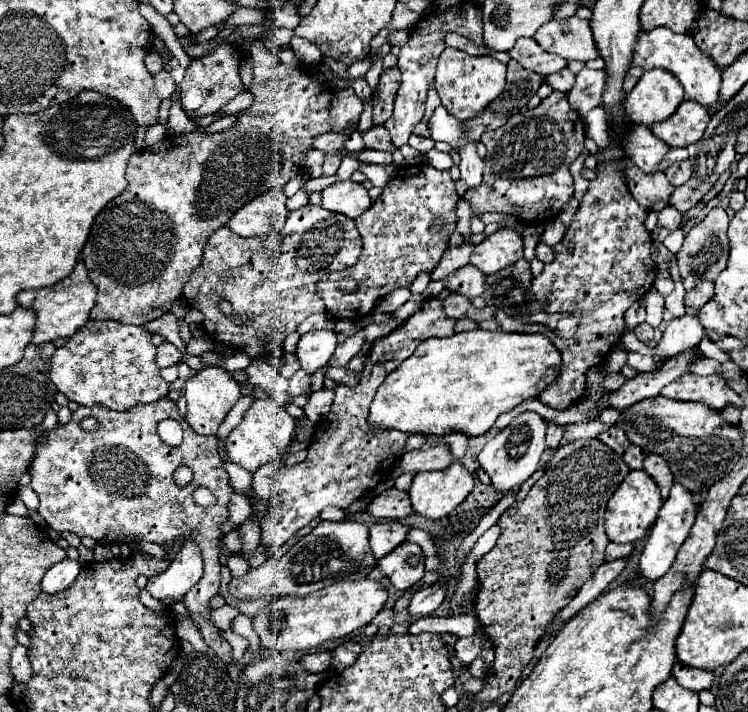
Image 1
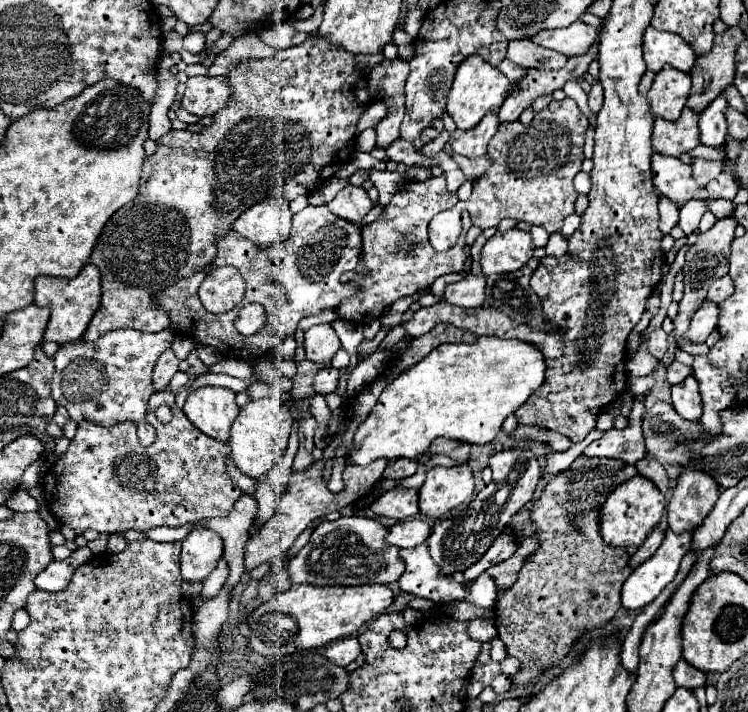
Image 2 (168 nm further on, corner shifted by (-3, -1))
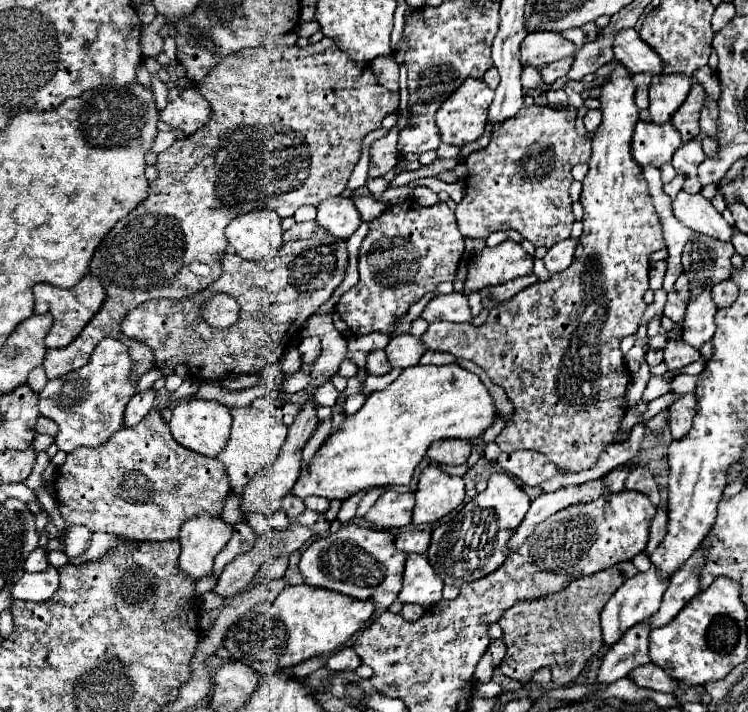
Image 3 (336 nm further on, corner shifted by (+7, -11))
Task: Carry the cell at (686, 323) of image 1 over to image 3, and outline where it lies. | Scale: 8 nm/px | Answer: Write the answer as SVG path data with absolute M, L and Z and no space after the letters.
M702 291L696 299L688 303L686 321L684 321L684 341L690 347L700 349L706 341L712 339L716 331L716 323L714 323L716 311L718 307L712 301L712 291Z

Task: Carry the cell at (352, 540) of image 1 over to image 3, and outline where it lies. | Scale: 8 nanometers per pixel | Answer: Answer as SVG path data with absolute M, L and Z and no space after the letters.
M342 525L340 531L308 545L302 553L300 573L308 585L338 591L356 599L372 599L380 607L390 607L402 587L406 553L394 547L396 535L390 531L360 525Z

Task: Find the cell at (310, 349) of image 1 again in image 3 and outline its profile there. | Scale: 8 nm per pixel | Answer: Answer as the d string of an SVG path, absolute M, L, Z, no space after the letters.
M306 337L306 339L302 339L302 343L298 345L298 349L302 353L302 361L304 363L314 363L316 357L320 355L320 339Z

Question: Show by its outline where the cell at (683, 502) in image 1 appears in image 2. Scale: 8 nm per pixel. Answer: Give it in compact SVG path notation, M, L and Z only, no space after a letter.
M666 529L664 541L658 547L658 551L648 561L638 565L630 573L630 577L624 581L624 585L622 585L622 605L626 609L642 609L644 605L652 603L658 597L658 593L676 577L680 561L686 555L686 551L690 549L690 543L692 543L692 533L674 533L672 529Z

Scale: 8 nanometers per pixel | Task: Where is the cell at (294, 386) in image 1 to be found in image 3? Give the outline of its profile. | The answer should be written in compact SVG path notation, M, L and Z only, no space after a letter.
M324 381L320 387L314 389L312 395L314 395L312 399L314 399L318 405L326 405L326 407L332 407L332 405L336 403L336 399L338 399L338 391L336 391L336 387L332 385L332 381Z

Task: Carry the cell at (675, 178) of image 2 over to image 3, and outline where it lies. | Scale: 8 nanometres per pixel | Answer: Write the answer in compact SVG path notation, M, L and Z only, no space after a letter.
M680 191L678 197L672 203L674 217L690 227L692 231L704 233L708 237L730 241L732 239L732 227L724 221L724 217L712 207L708 199L702 195L688 195L686 191Z

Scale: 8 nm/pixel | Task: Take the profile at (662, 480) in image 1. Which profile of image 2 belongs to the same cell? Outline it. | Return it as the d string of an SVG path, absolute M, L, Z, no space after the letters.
M644 457L644 459L640 459L640 461L636 463L636 469L638 469L638 473L640 473L642 477L654 481L656 487L658 487L664 495L668 493L668 483L670 483L670 479L668 479L668 475L666 475L666 469L664 469L654 457Z

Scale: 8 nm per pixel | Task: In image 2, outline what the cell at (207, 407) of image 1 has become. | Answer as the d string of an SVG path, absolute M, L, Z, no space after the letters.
M214 385L190 391L184 405L184 415L194 427L224 443L230 437L230 425L234 423L238 411L236 393L232 389Z

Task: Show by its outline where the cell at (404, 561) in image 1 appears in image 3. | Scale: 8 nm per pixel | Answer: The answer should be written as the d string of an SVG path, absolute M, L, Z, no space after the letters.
M408 555L404 585L398 599L402 603L416 603L422 607L432 607L442 599L442 579L434 573L426 555Z

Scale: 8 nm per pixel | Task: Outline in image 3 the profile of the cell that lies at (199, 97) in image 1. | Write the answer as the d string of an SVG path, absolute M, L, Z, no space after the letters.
M194 87L180 91L180 95L174 101L168 101L164 111L160 111L160 119L164 123L184 131L186 135L198 131L208 121L208 117L210 105Z

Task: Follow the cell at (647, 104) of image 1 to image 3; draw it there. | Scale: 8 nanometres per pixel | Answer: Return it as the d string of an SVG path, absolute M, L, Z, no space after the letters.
M656 75L650 83L650 115L654 123L670 121L678 107L684 103L692 87L692 77L688 75Z

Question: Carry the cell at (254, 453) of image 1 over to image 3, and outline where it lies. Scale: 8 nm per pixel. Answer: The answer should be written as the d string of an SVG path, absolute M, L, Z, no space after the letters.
M242 407L242 409L232 409L232 433L228 439L228 445L218 453L218 461L224 463L228 477L230 477L230 487L236 495L242 495L246 483L264 467L272 465L278 459L278 453L286 441L288 427L280 423L274 415L274 409L254 409L254 407Z

